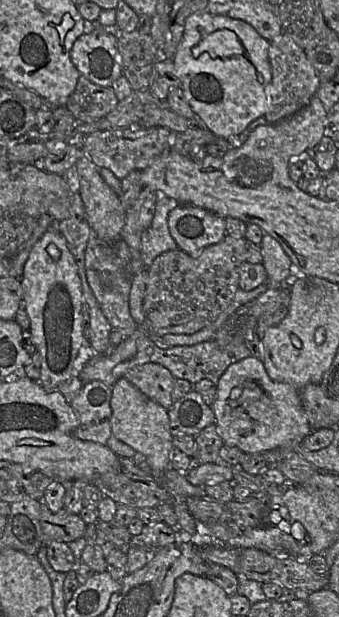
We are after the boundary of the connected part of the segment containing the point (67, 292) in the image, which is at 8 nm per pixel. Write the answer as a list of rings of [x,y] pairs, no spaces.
[[[48,229],[34,244],[20,281],[23,287],[22,304],[30,320],[29,330],[23,330],[23,340],[31,340],[40,353],[38,382],[47,392],[54,392],[60,383],[76,374],[75,360],[80,348],[83,344],[90,345],[84,335],[84,297],[78,266],[66,238],[59,230]]]

